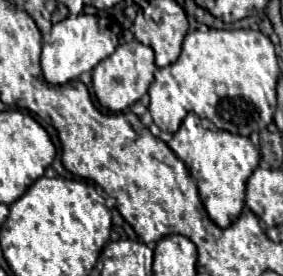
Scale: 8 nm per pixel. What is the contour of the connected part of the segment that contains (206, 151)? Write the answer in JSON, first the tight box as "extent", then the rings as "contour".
{"extent":[167,113,259,227],"contour":[[[189,113],[167,145],[189,167],[209,217],[219,227],[229,227],[233,221],[237,221],[245,205],[245,183],[259,167],[259,149],[251,143],[251,139],[233,135],[229,131],[205,129],[201,119],[195,113]]]}

